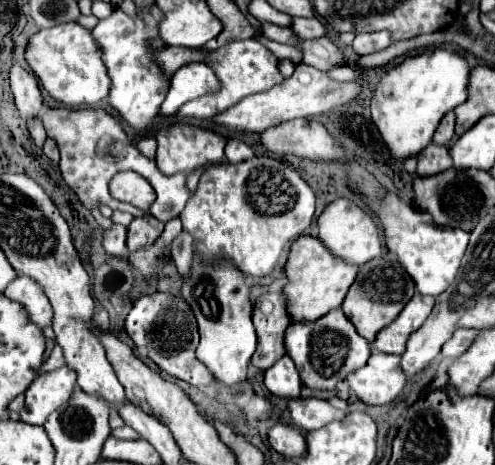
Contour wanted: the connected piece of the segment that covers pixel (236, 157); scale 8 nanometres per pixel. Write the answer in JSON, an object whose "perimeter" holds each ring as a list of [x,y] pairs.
{"perimeter":[[[228,139],[224,155],[226,155],[226,159],[228,159],[230,163],[240,163],[240,161],[252,157],[254,151],[252,151],[242,139]]]}

